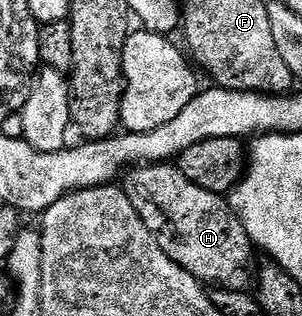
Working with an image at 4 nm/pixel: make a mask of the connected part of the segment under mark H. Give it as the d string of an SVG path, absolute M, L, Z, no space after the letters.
M146 163L130 168L124 174L123 188L147 231L183 271L211 287L248 290L252 286L255 246L222 194L195 187L173 163Z

